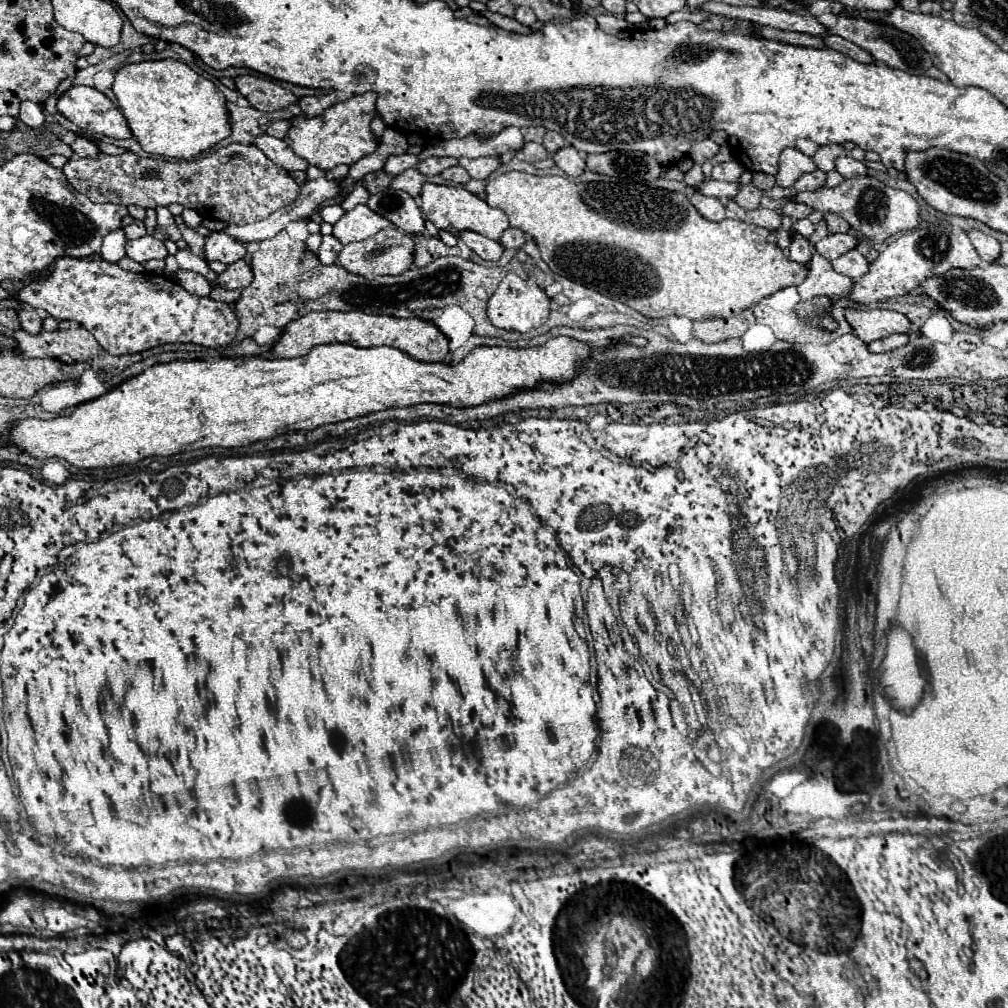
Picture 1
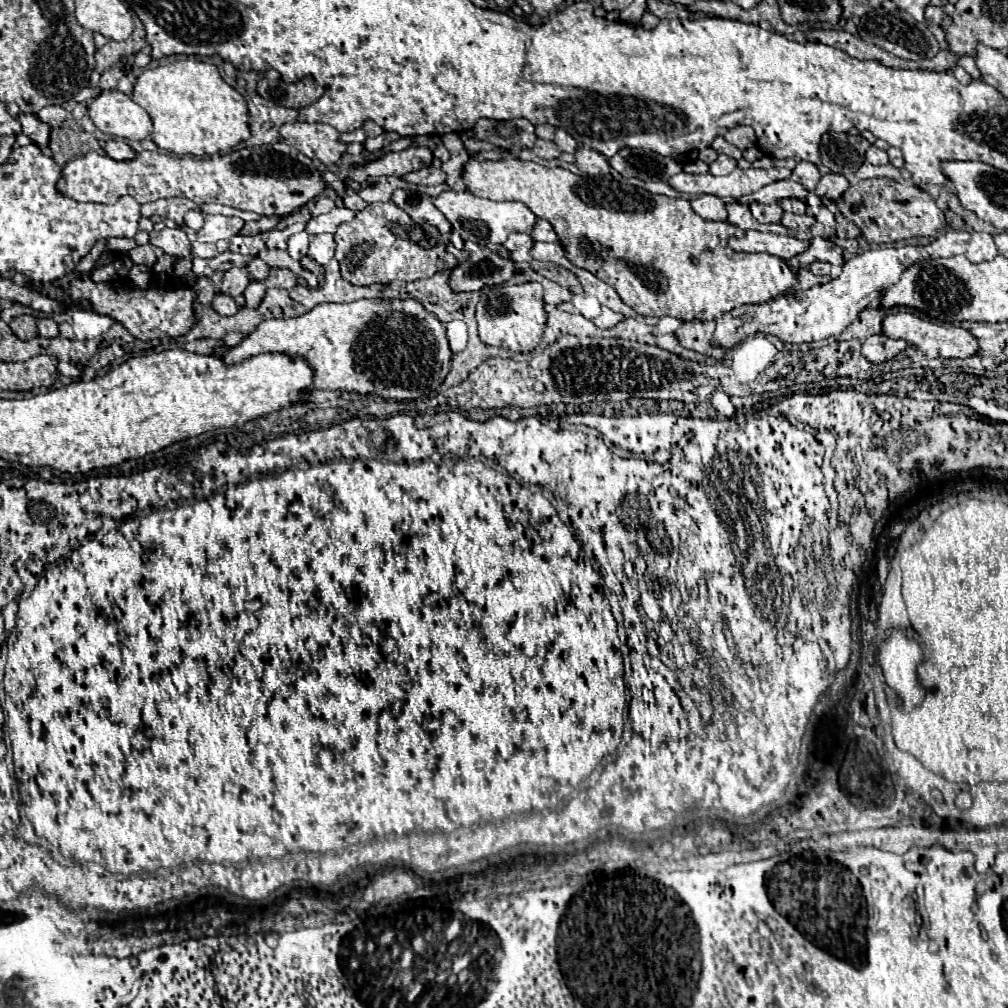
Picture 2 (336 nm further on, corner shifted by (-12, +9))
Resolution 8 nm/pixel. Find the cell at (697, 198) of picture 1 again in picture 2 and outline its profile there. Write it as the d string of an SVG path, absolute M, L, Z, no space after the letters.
M700 194L700 196L692 198L692 208L704 220L722 220L724 222L728 218L724 202L712 194Z

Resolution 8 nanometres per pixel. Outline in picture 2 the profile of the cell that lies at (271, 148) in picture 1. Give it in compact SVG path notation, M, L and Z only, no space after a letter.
M290 122L280 126L280 136L312 160L320 160L330 166L338 162L346 150L346 144L340 142L340 132L328 124L302 124Z

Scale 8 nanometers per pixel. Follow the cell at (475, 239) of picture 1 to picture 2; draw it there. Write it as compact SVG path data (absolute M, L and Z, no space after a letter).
M512 232L510 236L508 236L508 240L502 244L508 252L514 252L516 248L520 248L520 246L526 246L526 248L532 248L532 244L534 244L534 240L530 238L530 234L524 234L524 232Z

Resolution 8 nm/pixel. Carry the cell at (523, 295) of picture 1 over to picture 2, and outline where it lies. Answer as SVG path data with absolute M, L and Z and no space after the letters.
M538 282L524 284L500 284L488 288L476 306L478 334L484 344L508 348L510 352L532 352L546 328L548 312L544 310L544 288Z

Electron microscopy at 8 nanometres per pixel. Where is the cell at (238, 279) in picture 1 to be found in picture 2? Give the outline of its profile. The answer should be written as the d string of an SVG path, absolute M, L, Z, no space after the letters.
M230 268L224 272L224 280L222 280L220 290L230 296L238 296L246 290L248 282L250 282L250 276L248 276L246 268Z

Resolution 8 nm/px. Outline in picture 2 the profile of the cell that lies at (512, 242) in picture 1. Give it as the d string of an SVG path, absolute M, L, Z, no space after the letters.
M542 218L534 224L530 236L532 236L534 240L540 240L540 242L556 242L556 240L558 240L558 236L556 236L554 228L550 226L550 222L548 222L548 220L542 220Z

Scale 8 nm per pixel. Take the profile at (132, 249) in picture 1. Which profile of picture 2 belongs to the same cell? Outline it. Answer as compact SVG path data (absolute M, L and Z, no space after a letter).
M164 228L164 230L154 230L150 232L150 244L154 244L156 248L164 250L170 256L178 256L178 258L192 258L190 254L190 240L186 236L186 232L182 232L180 228Z

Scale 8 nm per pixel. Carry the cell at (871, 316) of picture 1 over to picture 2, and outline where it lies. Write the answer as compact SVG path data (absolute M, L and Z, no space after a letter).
M896 312L896 314L888 314L882 322L882 334L886 334L888 338L902 338L908 340L912 346L920 348L928 358L968 358L972 354L978 352L978 342L976 338L958 326L940 326L936 322L918 318L910 312Z

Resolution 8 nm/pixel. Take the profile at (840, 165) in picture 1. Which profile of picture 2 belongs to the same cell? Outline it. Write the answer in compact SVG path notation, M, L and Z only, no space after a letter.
M870 146L866 152L866 162L878 166L878 164L888 164L888 154L876 146Z

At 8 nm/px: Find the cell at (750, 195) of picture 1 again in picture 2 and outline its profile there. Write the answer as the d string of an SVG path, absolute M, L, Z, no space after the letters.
M752 202L750 204L750 210L752 210L752 216L758 220L758 222L780 222L782 218L782 208L780 204L760 204L760 202Z

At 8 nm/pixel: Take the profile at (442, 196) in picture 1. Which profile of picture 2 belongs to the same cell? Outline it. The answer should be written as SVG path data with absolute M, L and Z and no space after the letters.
M446 190L440 196L432 198L434 206L446 216L452 228L462 236L462 240L472 240L476 244L502 244L510 232L530 232L534 222L538 220L528 206L522 202L492 202L474 196L472 192L454 192Z

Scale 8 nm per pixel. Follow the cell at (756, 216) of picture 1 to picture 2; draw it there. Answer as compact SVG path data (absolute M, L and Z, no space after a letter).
M784 212L782 216L782 224L790 230L806 230L814 224L814 218L804 214L804 216L798 216L798 214L790 214L790 212Z

